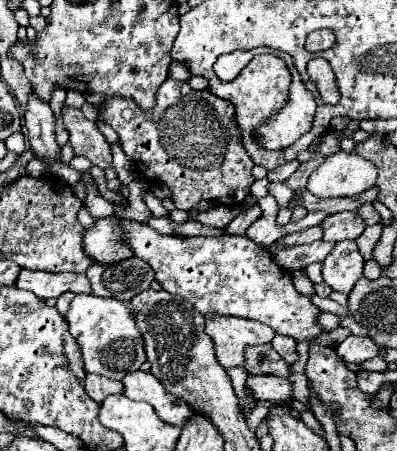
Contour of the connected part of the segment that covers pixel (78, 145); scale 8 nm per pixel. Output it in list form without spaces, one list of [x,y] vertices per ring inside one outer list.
[[[63,108],[63,122],[69,130],[69,144],[77,156],[89,158],[101,170],[111,166],[111,144],[99,132],[97,124],[87,120],[81,110]]]

